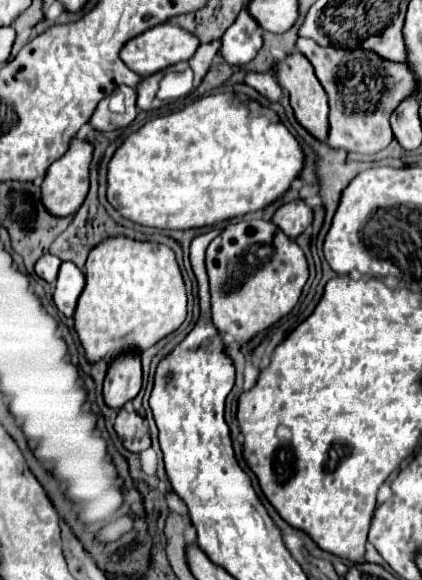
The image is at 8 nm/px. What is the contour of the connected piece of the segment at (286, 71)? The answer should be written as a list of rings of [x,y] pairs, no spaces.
[[[297,51],[297,53],[287,55],[287,57],[281,59],[281,61],[275,61],[273,71],[275,71],[275,77],[277,77],[279,85],[289,91],[291,107],[293,107],[293,111],[295,111],[297,121],[299,121],[311,135],[315,135],[317,139],[325,139],[325,137],[327,137],[327,127],[329,127],[329,125],[327,125],[327,113],[329,113],[327,95],[325,95],[325,91],[321,89],[321,83],[317,81],[317,77],[315,77],[313,67],[309,65],[309,61]]]

